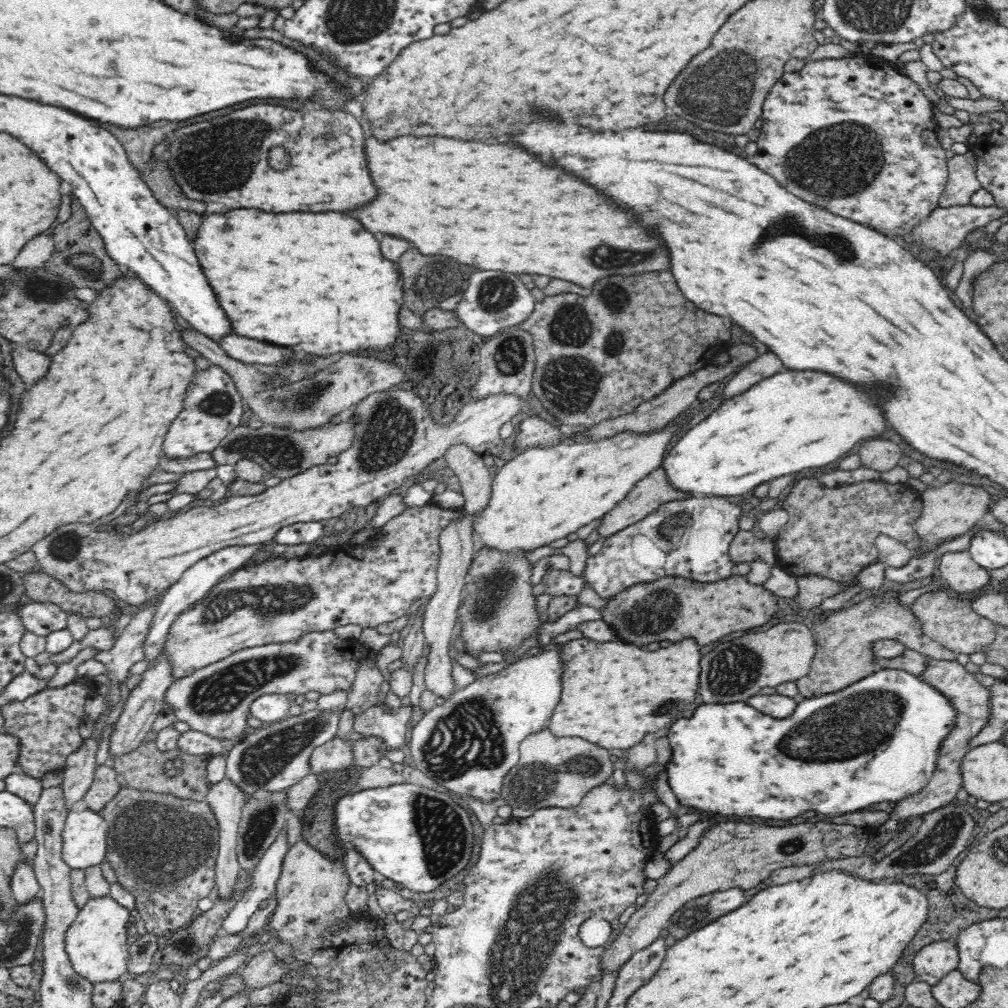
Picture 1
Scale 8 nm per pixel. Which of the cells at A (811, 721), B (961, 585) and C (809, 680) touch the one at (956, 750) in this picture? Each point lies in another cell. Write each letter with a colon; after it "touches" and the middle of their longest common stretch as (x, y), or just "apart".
A: touches (945, 737)
B: apart
C: touches (941, 659)

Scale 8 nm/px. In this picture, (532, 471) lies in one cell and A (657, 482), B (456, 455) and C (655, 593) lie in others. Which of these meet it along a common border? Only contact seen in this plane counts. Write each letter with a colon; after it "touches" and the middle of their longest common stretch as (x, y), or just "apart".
A: touches (629, 490)
B: touches (490, 497)
C: apart

